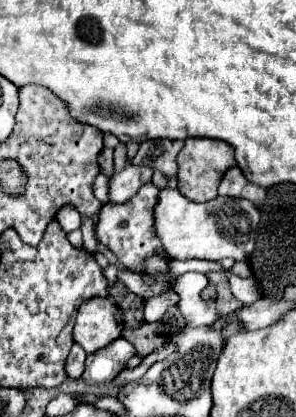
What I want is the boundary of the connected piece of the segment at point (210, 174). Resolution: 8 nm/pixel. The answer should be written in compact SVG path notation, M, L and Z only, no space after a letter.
M187 138L183 150L177 156L177 164L179 164L179 172L177 172L179 184L177 184L177 188L183 196L187 196L193 202L209 202L209 200L217 198L219 180L223 178L223 174L229 168L237 166L233 148L225 142L211 140L211 138Z

